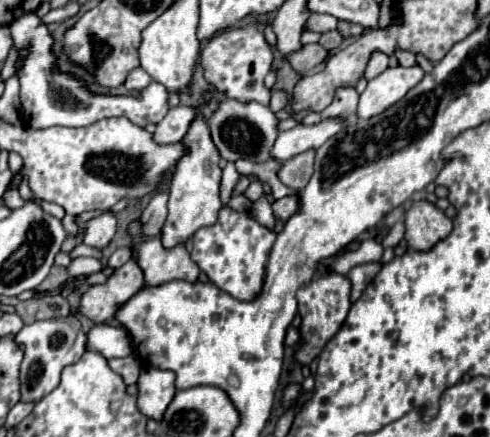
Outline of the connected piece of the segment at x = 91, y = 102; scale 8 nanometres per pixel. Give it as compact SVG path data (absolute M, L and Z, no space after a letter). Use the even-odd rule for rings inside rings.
M27 13L19 19L15 19L11 25L9 25L11 33L13 33L13 43L15 47L21 51L21 49L29 49L29 57L25 61L17 61L17 71L19 71L19 79L21 79L21 117L23 121L33 127L33 129L47 129L47 127L87 127L87 125L93 125L101 119L107 119L107 117L127 117L131 123L139 125L139 127L145 127L147 123L159 123L165 113L169 111L169 105L167 105L167 89L155 81L149 83L147 89L143 89L139 93L139 97L135 95L125 95L125 97L115 97L115 95L105 95L105 97L99 97L99 95L91 95L85 85L77 79L73 79L71 75L63 75L55 69L55 55L51 51L51 45L53 45L53 37L51 33L47 31L47 25L41 23L41 19L35 15L35 13Z

